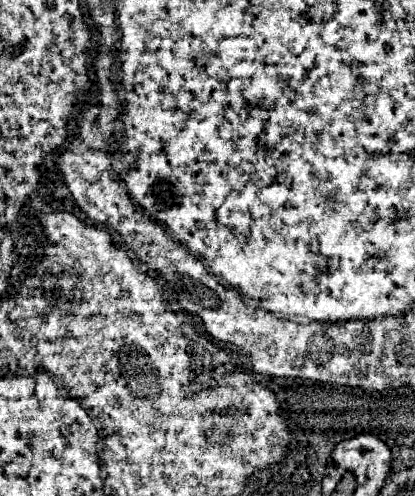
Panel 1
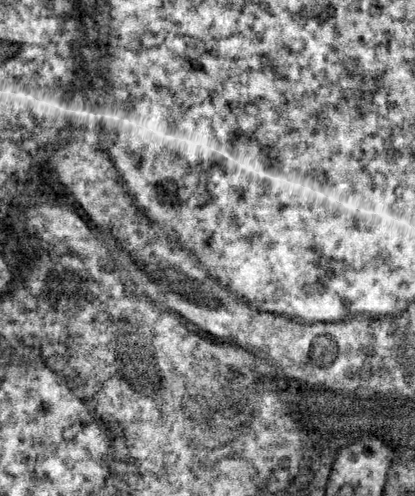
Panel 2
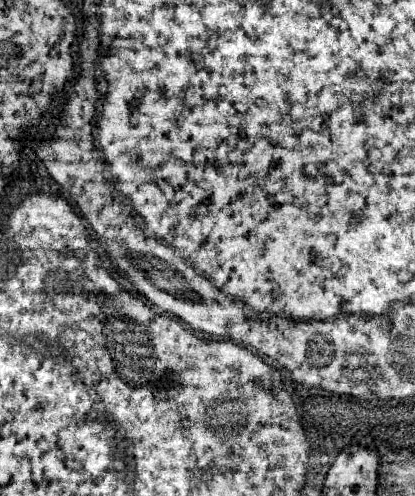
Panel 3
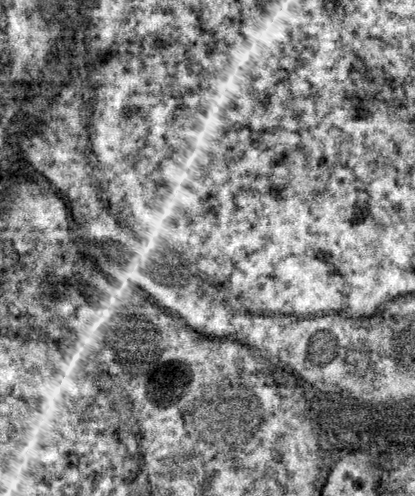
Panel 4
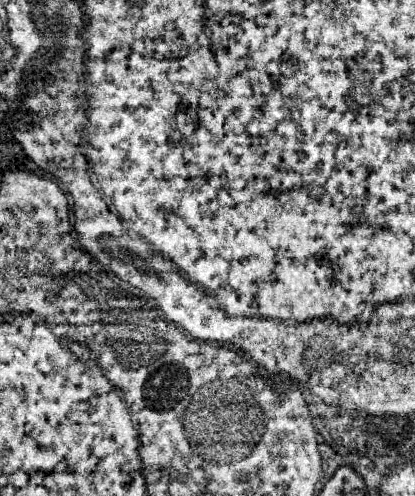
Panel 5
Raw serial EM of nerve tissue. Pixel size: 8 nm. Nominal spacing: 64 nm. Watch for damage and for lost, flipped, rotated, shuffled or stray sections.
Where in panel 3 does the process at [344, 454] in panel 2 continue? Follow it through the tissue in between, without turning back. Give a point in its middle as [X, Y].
[353, 478]

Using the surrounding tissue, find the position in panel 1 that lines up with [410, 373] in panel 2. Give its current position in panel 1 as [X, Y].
[406, 372]

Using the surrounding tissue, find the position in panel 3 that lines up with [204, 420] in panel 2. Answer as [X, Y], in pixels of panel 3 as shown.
[200, 419]

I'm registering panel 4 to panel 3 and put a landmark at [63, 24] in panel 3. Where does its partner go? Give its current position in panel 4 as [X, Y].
[60, 28]

